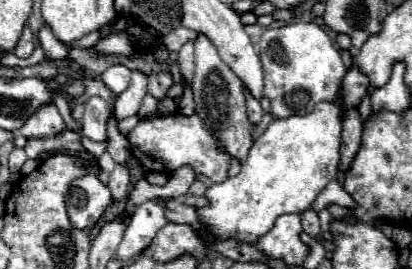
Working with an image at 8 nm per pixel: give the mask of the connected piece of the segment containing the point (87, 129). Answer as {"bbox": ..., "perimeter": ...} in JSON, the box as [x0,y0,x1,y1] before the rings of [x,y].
{"bbox":[83,96,109,142],"perimeter":[[[93,96],[85,102],[85,114],[83,114],[83,134],[93,142],[105,142],[107,140],[107,118],[109,118],[109,104],[101,96]]]}

